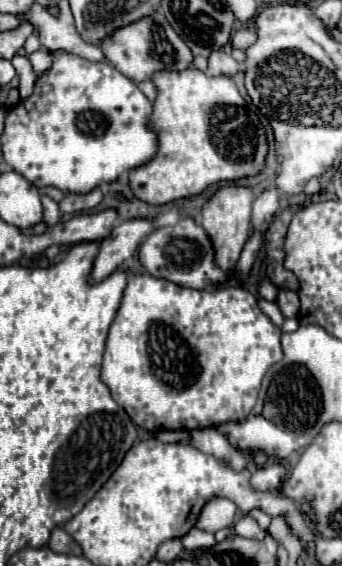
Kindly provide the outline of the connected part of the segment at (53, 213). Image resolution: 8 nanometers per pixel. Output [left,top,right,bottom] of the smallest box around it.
[42,196,60,226]

